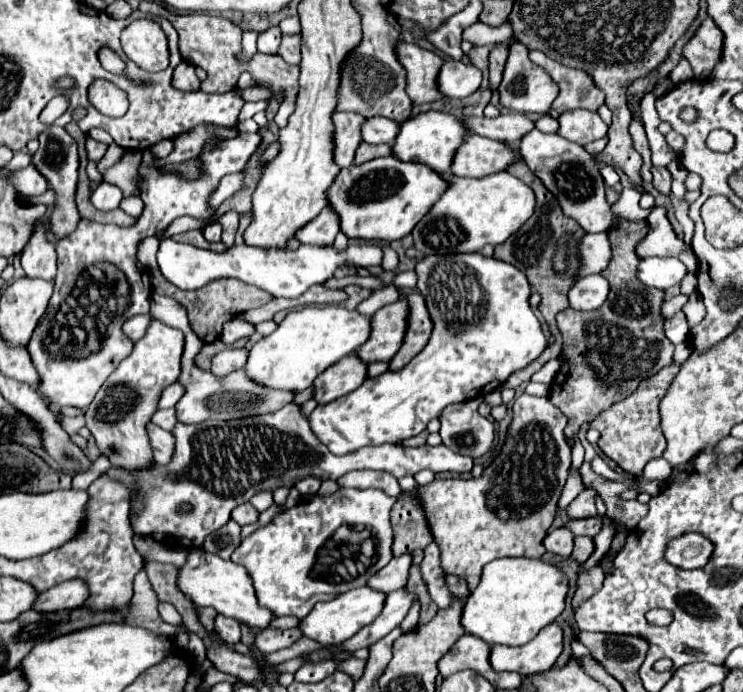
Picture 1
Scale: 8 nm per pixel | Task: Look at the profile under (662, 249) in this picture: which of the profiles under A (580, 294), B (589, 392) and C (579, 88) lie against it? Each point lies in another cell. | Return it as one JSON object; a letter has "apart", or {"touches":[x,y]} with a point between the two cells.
{"A":"apart","B":{"touches":[642,239]},"C":"apart"}

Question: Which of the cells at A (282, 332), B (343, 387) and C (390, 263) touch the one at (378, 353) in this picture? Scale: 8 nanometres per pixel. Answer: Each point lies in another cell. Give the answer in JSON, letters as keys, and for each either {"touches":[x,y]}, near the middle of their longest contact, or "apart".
{"A":{"touches":[369,335]},"B":{"touches":[361,358]},"C":"apart"}

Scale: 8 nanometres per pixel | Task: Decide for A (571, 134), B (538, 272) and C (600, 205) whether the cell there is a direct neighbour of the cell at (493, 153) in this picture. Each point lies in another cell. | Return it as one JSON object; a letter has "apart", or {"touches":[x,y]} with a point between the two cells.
{"A":"apart","B":{"touches":[513,164]},"C":{"touches":[518,153]}}

